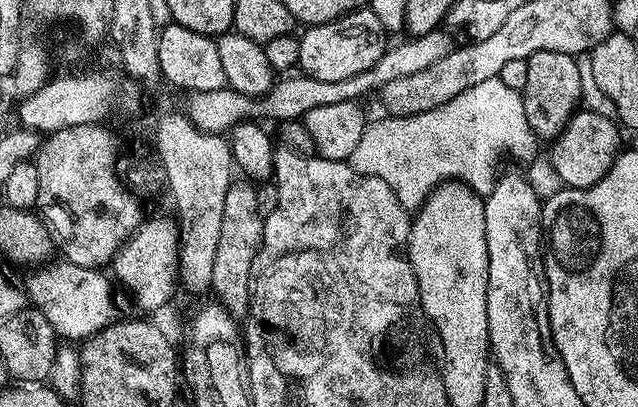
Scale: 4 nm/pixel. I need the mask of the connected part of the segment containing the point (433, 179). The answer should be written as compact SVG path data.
M500 75L483 82L485 82L485 89L481 89L481 83L468 86L461 94L455 95L450 102L443 103L434 110L406 117L385 115L382 121L370 120L363 131L363 139L359 139L355 151L351 151L348 160L350 167L357 173L383 179L383 183L387 183L387 187L395 191L401 206L410 211L419 210L428 200L430 193L438 185L450 179L466 183L482 198L489 197L493 186L499 180L497 164L502 160L503 154L493 153L493 149L481 149L481 157L477 157L477 105L489 105L489 85L502 85L506 82L506 78Z

